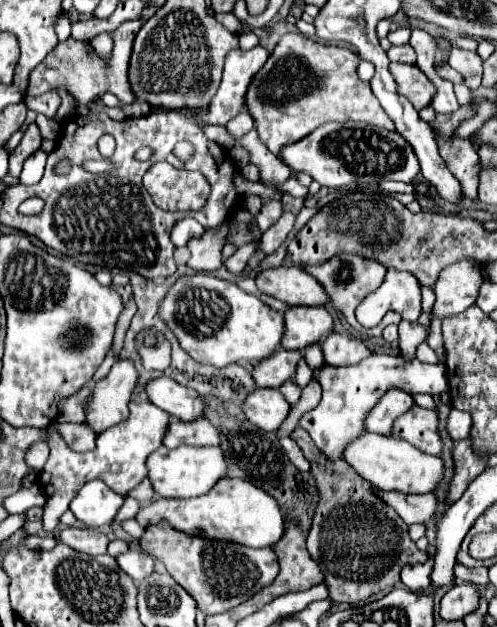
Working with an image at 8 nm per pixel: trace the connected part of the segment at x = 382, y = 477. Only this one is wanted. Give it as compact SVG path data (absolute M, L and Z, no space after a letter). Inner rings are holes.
M364 433L360 441L348 445L344 459L356 469L360 477L370 481L380 491L398 491L398 493L432 493L438 489L444 477L444 463L436 455L426 455L398 435L380 437L376 433Z

